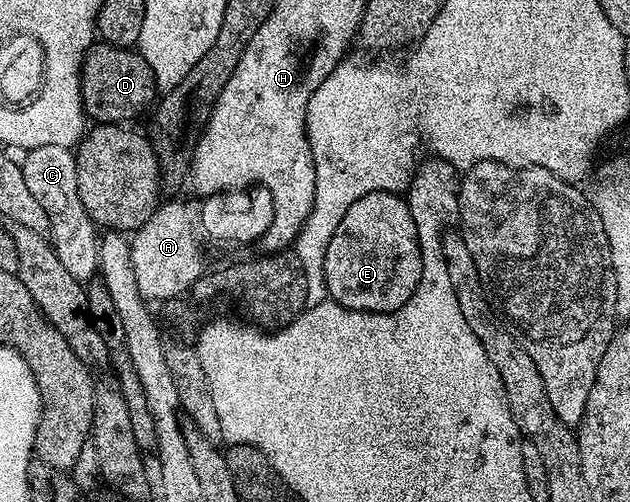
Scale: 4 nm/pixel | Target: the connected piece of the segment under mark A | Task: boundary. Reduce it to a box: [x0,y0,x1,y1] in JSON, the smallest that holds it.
[129,199,207,303]

